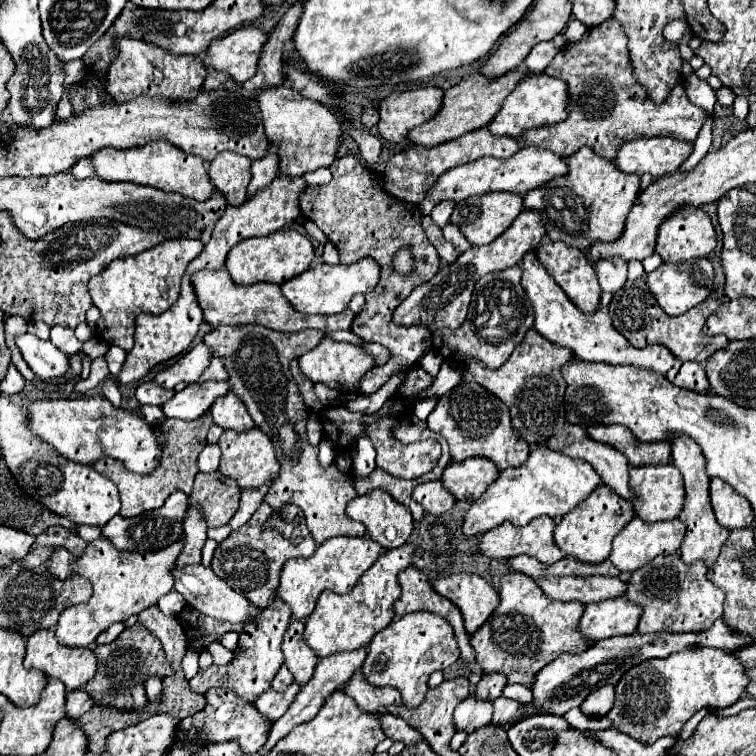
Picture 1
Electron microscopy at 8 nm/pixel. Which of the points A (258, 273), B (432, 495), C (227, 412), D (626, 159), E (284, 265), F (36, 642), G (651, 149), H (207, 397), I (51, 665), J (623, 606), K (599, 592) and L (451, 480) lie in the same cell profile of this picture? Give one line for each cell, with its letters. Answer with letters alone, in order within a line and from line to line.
A E
B
C
D G
F I
H
J
K
L

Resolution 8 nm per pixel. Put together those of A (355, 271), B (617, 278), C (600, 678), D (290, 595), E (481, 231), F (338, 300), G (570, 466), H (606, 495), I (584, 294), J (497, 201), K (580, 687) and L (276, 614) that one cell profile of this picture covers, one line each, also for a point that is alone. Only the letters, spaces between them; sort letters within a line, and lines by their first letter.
A F
B
C K
D
E J
G
H
I
L

